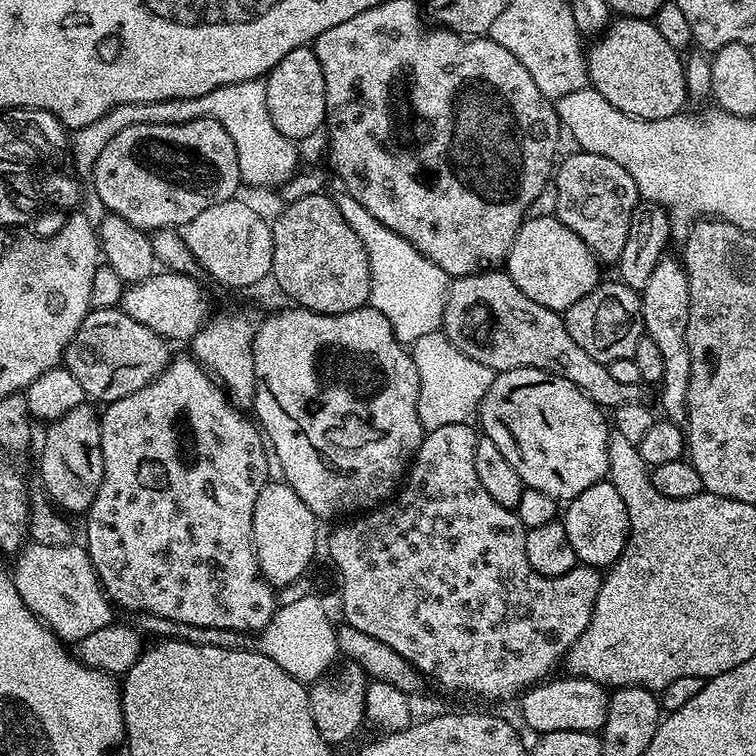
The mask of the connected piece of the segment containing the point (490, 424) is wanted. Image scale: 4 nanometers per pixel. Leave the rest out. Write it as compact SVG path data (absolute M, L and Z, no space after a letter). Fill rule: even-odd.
M515 368L493 375L490 390L486 390L480 403L478 424L482 432L484 427L483 435L502 450L506 462L518 470L518 478L522 478L524 485L542 490L542 494L550 494L550 498L555 500L567 502L582 494L582 490L590 490L590 486L608 475L610 424L604 421L604 416L602 409L586 398L574 382L537 368Z

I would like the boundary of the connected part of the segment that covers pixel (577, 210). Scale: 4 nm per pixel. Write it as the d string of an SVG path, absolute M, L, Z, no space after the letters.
M572 150L572 153L563 160L564 157L554 172L554 188L556 184L554 214L562 223L570 226L570 230L574 230L574 234L582 238L582 242L586 242L586 246L596 255L601 265L615 265L619 261L623 247L626 246L626 234L630 234L630 218L641 199L634 178L630 178L630 174L626 174L626 170L618 166L618 162L613 162L602 154Z

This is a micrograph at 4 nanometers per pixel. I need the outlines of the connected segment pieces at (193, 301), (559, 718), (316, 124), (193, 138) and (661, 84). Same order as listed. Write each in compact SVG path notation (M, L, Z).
M160 270L156 275L142 282L127 285L118 306L123 312L130 314L134 322L142 322L142 326L150 326L154 334L163 336L165 340L188 342L194 334L200 332L210 316L208 296L198 281L199 279L183 276L180 272Z
M561 675L561 680L548 678L532 685L519 697L520 712L524 720L536 734L557 732L558 730L578 730L599 733L606 722L609 689L603 684L587 680L581 676Z
M305 46L290 50L282 62L268 71L266 77L266 110L270 110L270 122L286 138L301 142L307 136L325 127L328 119L326 106L326 78L322 74L322 62L318 62L315 51Z
M198 118L194 122L181 124L135 124L126 126L110 142L106 142L106 150L98 154L98 162L90 173L94 194L104 204L111 215L126 218L130 226L141 230L159 230L161 228L179 229L186 226L202 210L210 210L210 206L218 206L218 202L226 202L237 195L242 188L240 171L238 170L238 150L234 150L234 142L230 134L214 118Z
M616 18L587 45L588 82L610 106L643 120L679 116L689 101L681 53L658 34L651 19Z

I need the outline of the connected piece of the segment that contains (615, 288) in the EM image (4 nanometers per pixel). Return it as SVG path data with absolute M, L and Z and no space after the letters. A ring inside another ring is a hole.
M619 282L597 284L586 298L578 298L578 302L574 302L574 306L567 308L562 315L570 338L574 338L574 342L578 342L578 346L582 346L582 350L600 364L633 359L638 342L645 335L641 293Z

